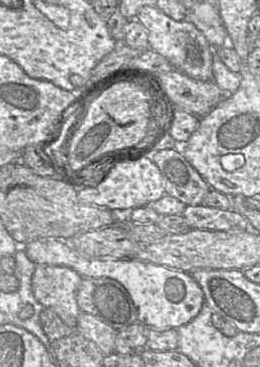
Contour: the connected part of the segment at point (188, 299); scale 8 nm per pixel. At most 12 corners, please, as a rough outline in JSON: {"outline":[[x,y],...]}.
{"outline":[[63,240],[21,247],[35,265],[107,277],[137,321],[177,329],[205,303],[189,273],[136,258],[91,258]]}

